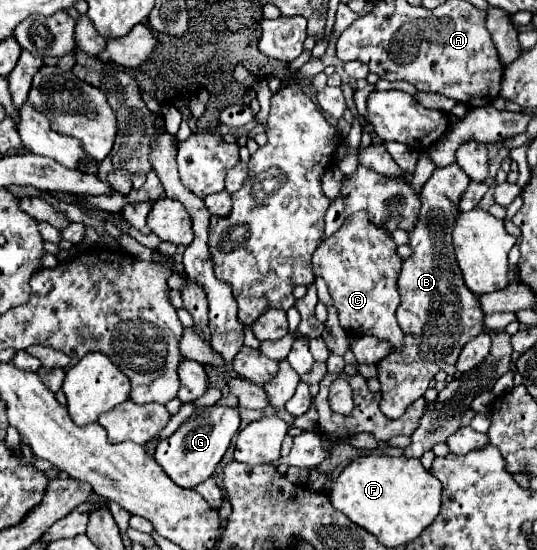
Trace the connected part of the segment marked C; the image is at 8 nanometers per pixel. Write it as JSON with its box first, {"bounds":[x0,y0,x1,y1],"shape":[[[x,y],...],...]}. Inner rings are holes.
{"bounds":[313,216,403,348],"shape":[[[351,216],[351,220],[345,220],[345,224],[331,238],[321,242],[313,254],[313,270],[317,276],[325,278],[345,332],[371,334],[389,340],[393,348],[403,344],[403,332],[395,320],[401,264],[403,260],[397,256],[397,246],[391,236],[371,226],[367,216]]]}

